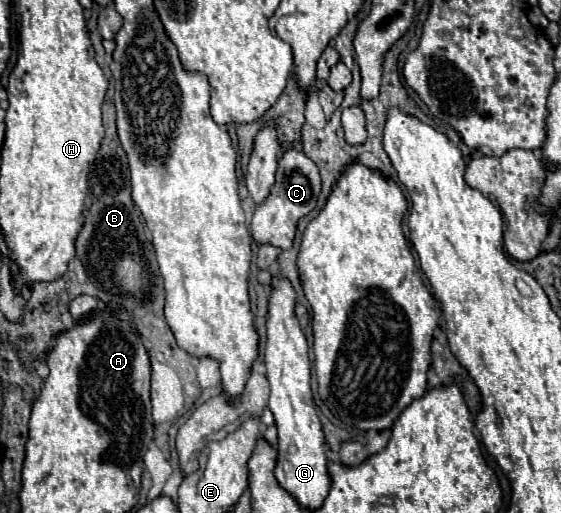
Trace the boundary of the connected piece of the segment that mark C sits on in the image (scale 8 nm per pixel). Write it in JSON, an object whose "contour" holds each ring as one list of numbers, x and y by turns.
{"contour":[[287,150,279,160,277,182,269,194,269,198,257,206,251,220,251,236,257,244,271,244,281,250,289,250,293,246,293,238,297,232,297,222,309,214,317,206,317,196,321,190,321,178,315,162,311,162,301,150]]}

